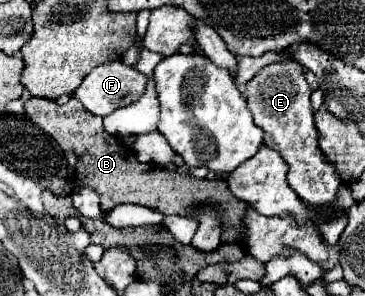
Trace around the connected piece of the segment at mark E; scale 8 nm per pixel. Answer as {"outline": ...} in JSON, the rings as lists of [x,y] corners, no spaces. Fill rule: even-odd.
{"outline":[[[274,62],[272,66],[264,66],[264,70],[260,70],[260,74],[256,74],[256,78],[252,78],[250,82],[246,82],[244,86],[244,98],[248,102],[250,112],[254,114],[254,122],[258,128],[264,130],[264,144],[272,150],[276,150],[284,162],[288,164],[288,184],[290,188],[302,198],[302,202],[306,202],[306,206],[314,206],[314,208],[328,208],[336,204],[336,194],[340,188],[340,176],[336,172],[336,168],[324,160],[320,146],[318,146],[318,130],[314,126],[314,110],[312,106],[304,100],[310,100],[310,84],[304,78],[304,68],[298,62]]]}

